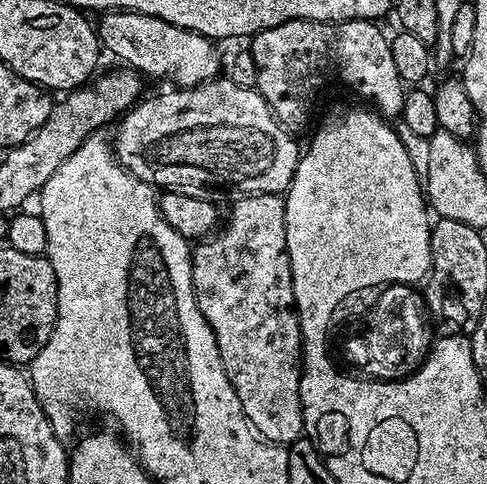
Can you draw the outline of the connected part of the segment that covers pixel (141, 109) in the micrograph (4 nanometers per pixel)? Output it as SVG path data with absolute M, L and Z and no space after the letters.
M219 76L196 87L170 88L168 92L137 101L117 125L116 144L114 140L117 159L140 181L153 185L156 163L150 151L152 144L160 141L164 133L202 122L248 124L248 89L239 86L230 76Z

